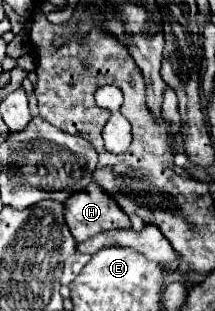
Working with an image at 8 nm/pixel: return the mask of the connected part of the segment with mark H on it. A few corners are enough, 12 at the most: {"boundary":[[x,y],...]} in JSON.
{"boundary":[[95,183],[65,201],[77,243],[131,227],[129,217]]}

